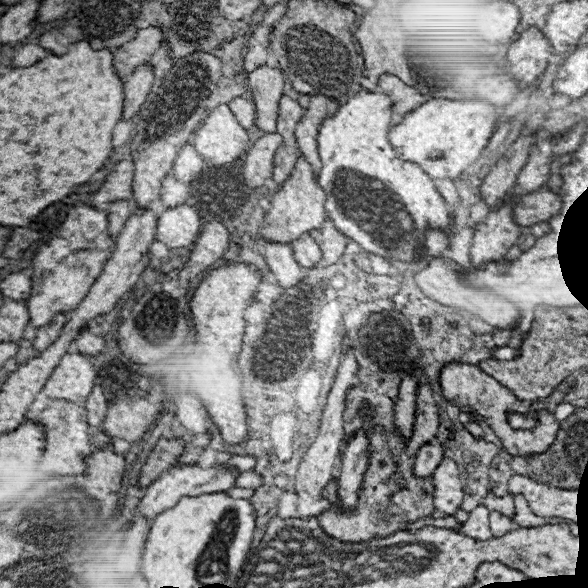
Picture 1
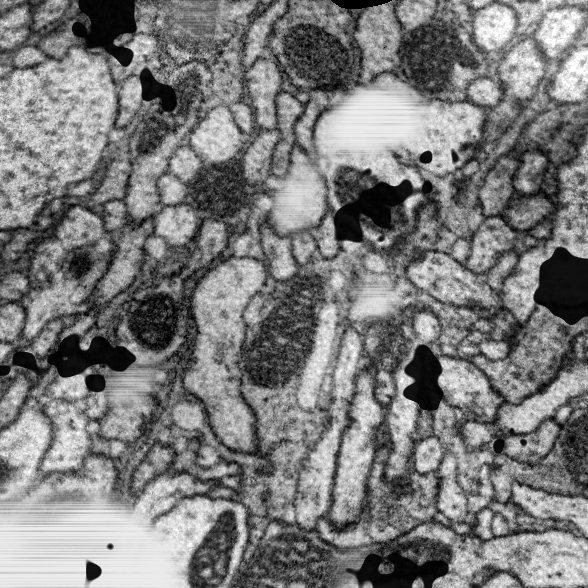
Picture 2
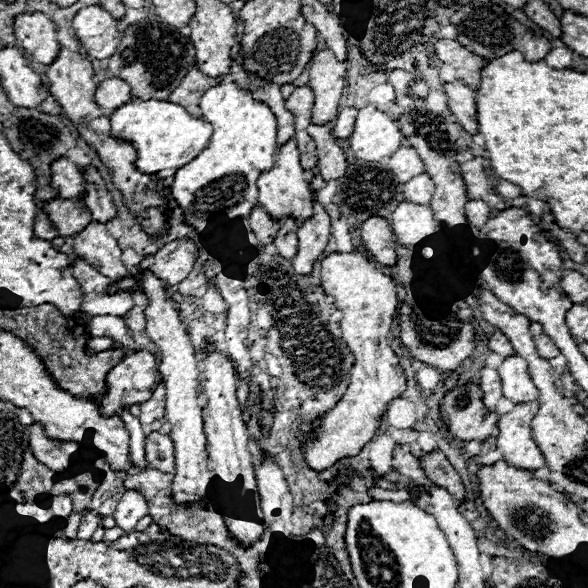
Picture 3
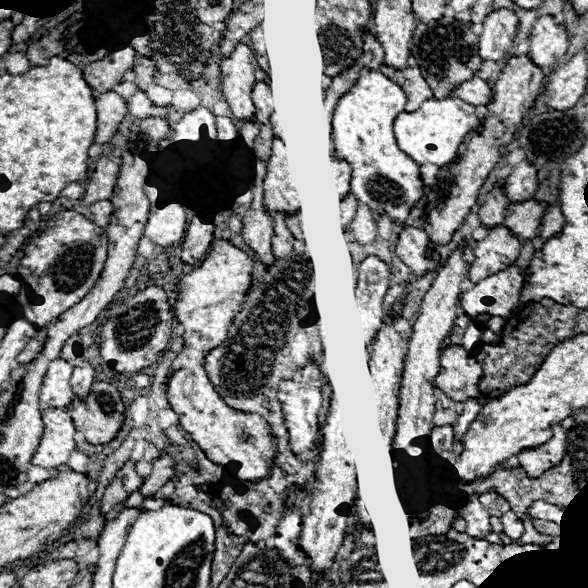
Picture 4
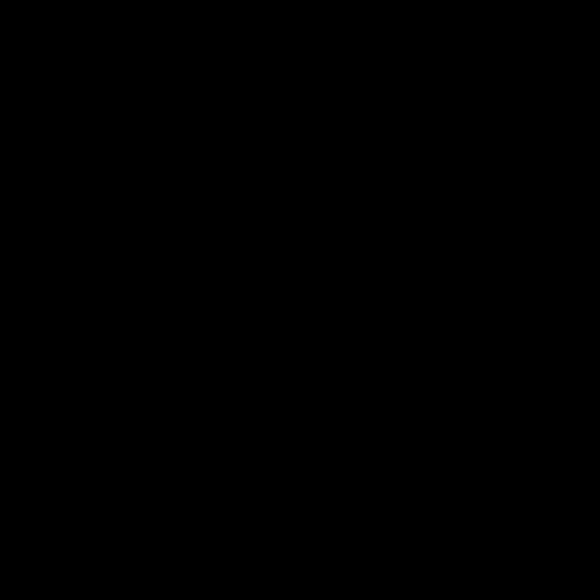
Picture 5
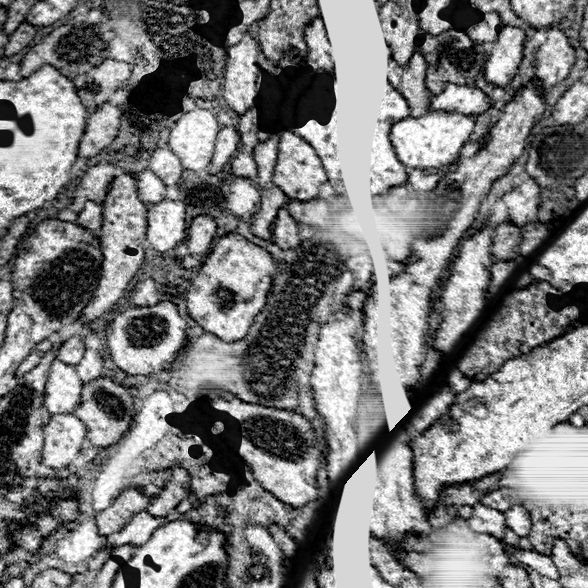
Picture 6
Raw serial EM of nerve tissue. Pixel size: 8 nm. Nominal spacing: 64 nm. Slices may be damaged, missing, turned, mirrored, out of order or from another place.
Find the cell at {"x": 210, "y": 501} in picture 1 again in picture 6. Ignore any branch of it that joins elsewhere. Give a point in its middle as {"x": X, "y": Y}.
{"x": 174, "y": 581}

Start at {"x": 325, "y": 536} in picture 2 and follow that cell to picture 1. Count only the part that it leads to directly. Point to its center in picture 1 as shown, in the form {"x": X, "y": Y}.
{"x": 391, "y": 498}

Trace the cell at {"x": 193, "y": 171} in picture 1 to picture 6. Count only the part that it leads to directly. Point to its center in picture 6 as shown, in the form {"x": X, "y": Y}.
{"x": 165, "y": 163}

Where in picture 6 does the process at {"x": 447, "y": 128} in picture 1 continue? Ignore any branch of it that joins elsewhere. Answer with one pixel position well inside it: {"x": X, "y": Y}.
{"x": 435, "y": 140}

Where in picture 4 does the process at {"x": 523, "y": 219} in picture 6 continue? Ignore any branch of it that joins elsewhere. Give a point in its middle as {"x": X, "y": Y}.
{"x": 521, "y": 186}

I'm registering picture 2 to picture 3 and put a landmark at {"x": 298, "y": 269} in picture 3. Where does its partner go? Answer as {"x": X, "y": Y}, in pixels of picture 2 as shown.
{"x": 289, "y": 269}

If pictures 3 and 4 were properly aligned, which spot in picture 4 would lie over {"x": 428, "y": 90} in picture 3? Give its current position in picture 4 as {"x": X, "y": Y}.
{"x": 146, "y": 92}

